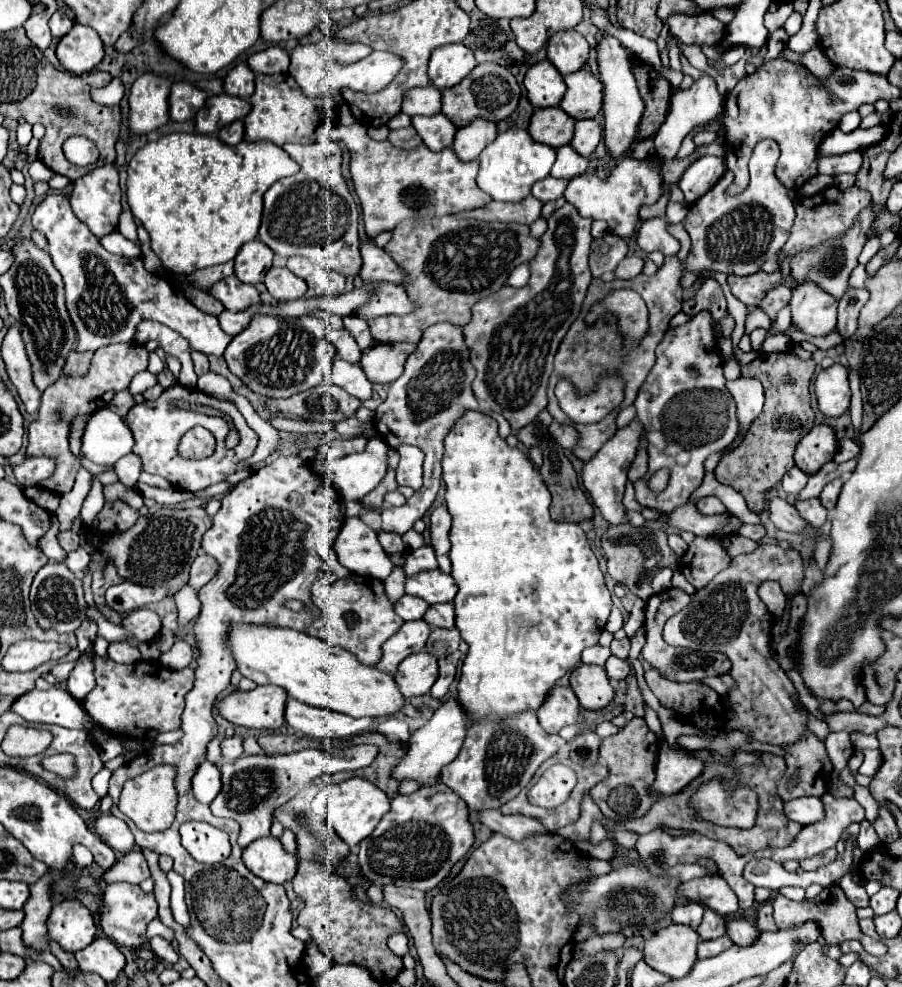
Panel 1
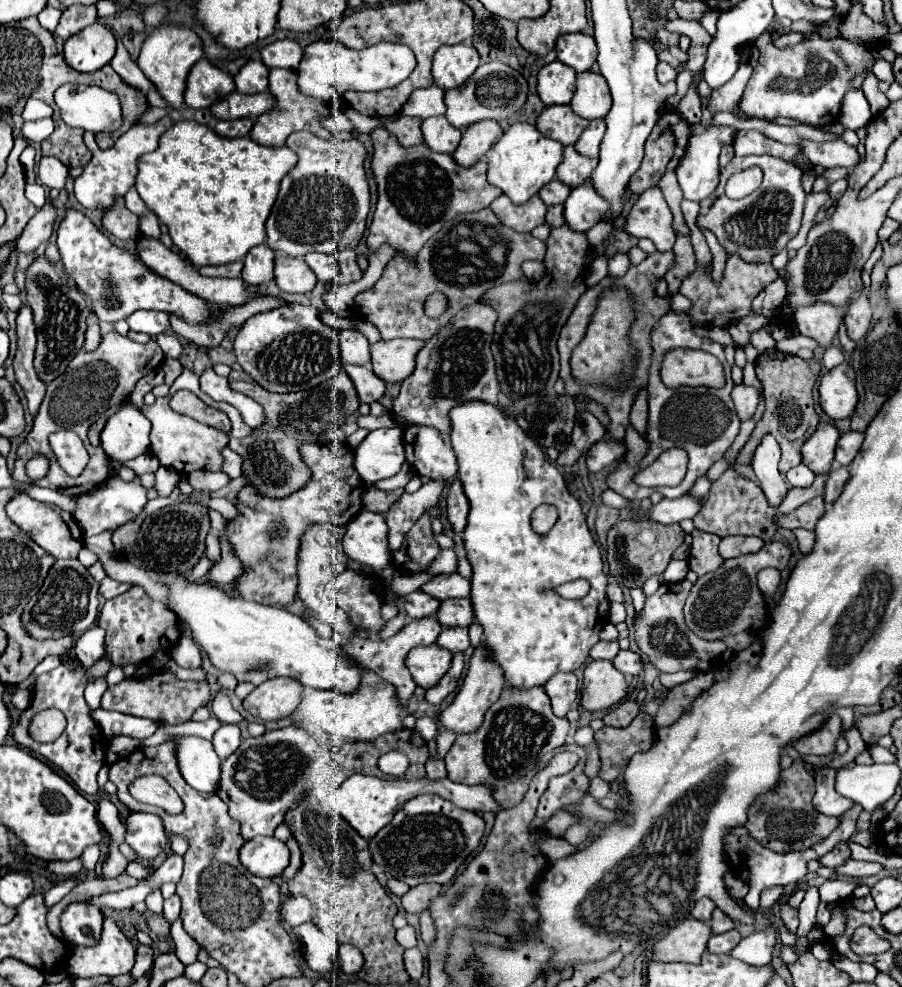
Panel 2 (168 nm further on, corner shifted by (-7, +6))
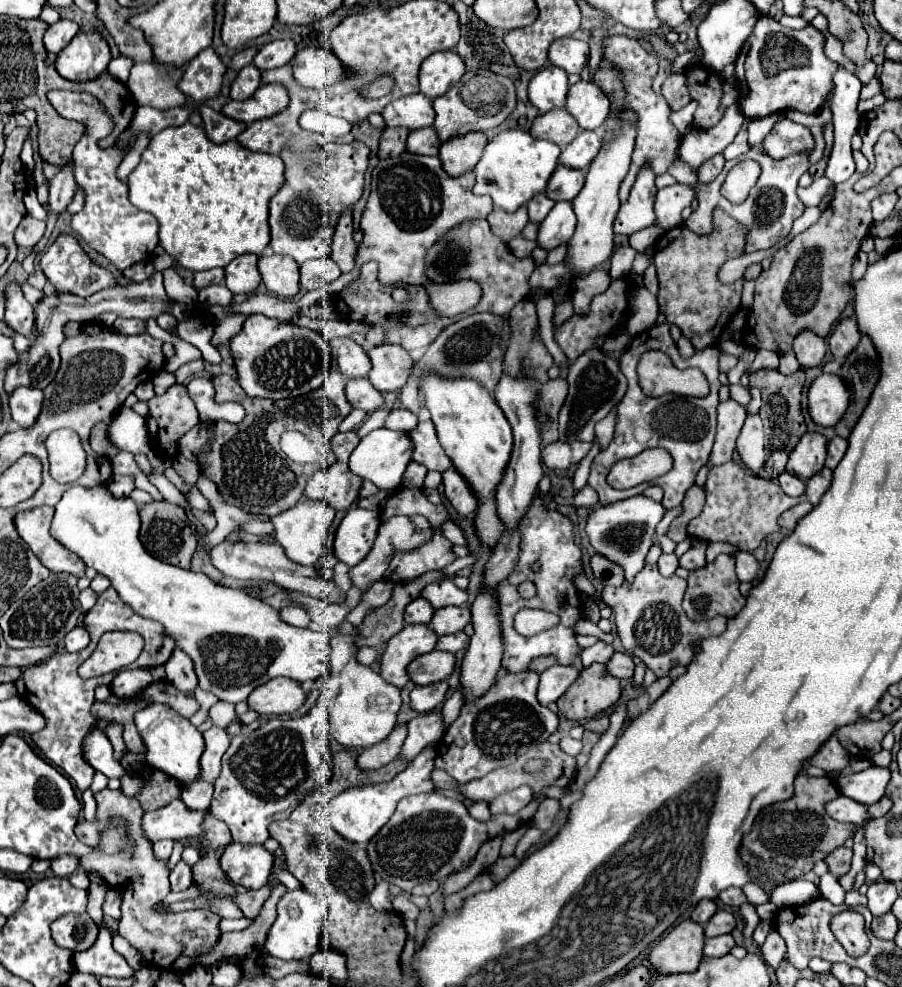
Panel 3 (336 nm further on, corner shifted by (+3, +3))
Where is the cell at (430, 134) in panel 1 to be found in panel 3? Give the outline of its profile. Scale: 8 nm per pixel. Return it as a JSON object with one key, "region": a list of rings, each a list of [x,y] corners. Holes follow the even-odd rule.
{"region":[[[432,127],[410,131],[406,141],[406,151],[412,151],[416,155],[438,155],[438,149],[440,149],[440,139]]]}

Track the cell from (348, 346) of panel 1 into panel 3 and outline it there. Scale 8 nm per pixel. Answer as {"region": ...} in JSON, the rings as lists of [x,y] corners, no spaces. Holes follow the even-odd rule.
{"region":[[[350,337],[332,339],[330,347],[332,347],[332,365],[338,373],[350,379],[368,375],[370,359],[366,351],[358,343],[354,343]]]}

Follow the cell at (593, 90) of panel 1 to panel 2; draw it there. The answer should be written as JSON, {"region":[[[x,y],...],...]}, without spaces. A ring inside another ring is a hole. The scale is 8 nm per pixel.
{"region":[[[590,70],[578,74],[576,92],[570,106],[578,116],[586,120],[604,118],[612,106],[612,98],[610,98],[604,76]]]}

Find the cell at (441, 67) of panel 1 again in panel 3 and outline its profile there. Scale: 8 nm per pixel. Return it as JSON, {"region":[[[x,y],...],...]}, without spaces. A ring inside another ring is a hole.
{"region":[[[456,51],[432,53],[420,67],[420,91],[430,99],[436,99],[458,83],[464,71],[464,61]]]}

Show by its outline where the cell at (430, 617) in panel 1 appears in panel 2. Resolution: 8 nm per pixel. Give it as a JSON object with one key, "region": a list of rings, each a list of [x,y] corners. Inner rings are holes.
{"region":[[[468,598],[462,600],[444,600],[436,612],[436,618],[442,626],[470,626],[474,620],[472,604]]]}

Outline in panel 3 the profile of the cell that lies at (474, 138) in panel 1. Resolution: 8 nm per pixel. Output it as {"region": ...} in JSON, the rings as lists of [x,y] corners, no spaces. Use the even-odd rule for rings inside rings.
{"region":[[[480,131],[466,133],[462,137],[452,137],[442,143],[440,147],[440,163],[444,171],[452,177],[460,177],[476,167],[482,157],[488,139]]]}

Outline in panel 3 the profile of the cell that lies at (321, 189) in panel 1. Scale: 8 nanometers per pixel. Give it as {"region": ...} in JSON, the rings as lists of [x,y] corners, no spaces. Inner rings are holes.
{"region":[[[352,141],[352,143],[330,143],[324,149],[320,149],[320,153],[314,153],[316,157],[320,157],[320,165],[324,167],[324,173],[332,173],[332,179],[328,179],[328,183],[318,181],[314,177],[310,177],[304,171],[304,159],[290,153],[290,149],[284,149],[282,153],[282,161],[286,165],[286,183],[284,187],[270,199],[270,229],[272,229],[272,249],[274,253],[280,255],[290,255],[296,259],[296,263],[304,263],[308,259],[318,259],[318,257],[326,257],[330,253],[330,243],[332,243],[332,235],[334,235],[334,227],[338,223],[338,217],[342,213],[342,209],[346,205],[354,205],[360,197],[362,197],[362,187],[364,187],[364,173],[368,169],[368,155],[370,155],[370,147],[362,141]]]}

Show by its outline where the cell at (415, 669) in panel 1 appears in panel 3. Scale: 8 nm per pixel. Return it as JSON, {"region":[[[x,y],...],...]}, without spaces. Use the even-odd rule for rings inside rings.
{"region":[[[430,651],[408,665],[408,675],[416,685],[430,685],[448,679],[454,671],[454,665],[456,657],[452,653]]]}

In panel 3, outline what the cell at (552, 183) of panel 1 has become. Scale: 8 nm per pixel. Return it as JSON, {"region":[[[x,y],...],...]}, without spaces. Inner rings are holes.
{"region":[[[544,193],[536,195],[536,199],[532,199],[528,205],[528,217],[532,223],[542,223],[544,217],[550,213],[550,209],[554,207],[554,201],[548,199]]]}

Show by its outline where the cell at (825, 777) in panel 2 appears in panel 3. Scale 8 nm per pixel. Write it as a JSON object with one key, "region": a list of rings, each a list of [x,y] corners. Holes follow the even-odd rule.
{"region":[[[844,795],[826,803],[826,813],[836,821],[846,821],[846,823],[854,823],[854,825],[866,825],[870,821],[868,805],[856,803],[854,799],[848,799]]]}

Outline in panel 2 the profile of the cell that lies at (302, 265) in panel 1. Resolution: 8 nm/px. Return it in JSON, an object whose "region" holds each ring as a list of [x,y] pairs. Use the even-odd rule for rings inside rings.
{"region":[[[310,252],[310,254],[304,256],[304,262],[312,268],[312,272],[318,276],[320,282],[324,282],[328,286],[336,282],[336,276],[338,276],[338,260],[336,260],[336,256]]]}

